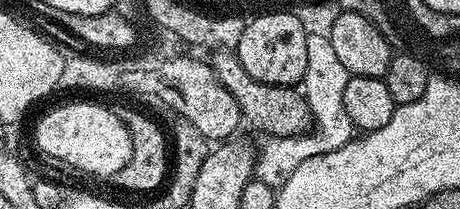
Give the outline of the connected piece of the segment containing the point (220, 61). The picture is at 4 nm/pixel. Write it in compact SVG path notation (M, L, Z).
M217 49L211 54L210 64L214 75L234 95L234 103L238 103L241 118L248 121L260 132L269 137L296 137L300 133L309 132L312 128L312 112L308 106L308 98L299 88L290 85L271 85L252 78L242 67L231 49Z

